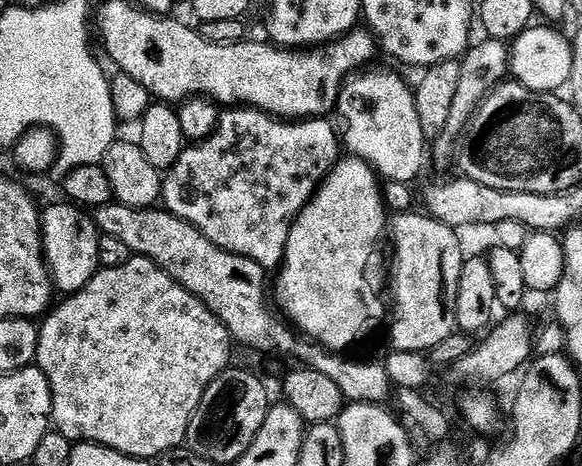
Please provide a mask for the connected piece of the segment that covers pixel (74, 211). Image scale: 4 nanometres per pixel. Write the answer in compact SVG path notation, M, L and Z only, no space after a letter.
M69 202L54 203L41 212L42 253L46 256L46 268L50 270L53 286L62 293L84 289L88 281L100 270L98 265L98 240L100 232L93 214L87 213Z

